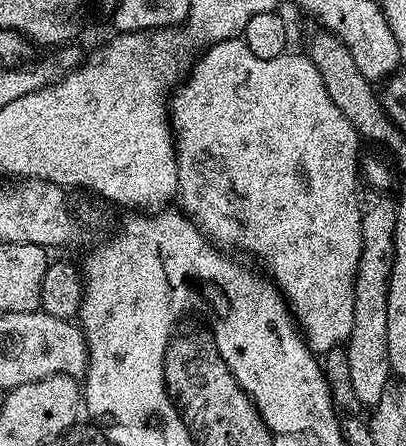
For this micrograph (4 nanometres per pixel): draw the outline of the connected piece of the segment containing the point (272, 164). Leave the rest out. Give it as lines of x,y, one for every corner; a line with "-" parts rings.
241,38
233,40
221,40
219,44
211,44
201,53
202,56
194,64
194,69
173,89
172,95
168,100
168,119
170,121
170,130
174,134
174,157
178,163
178,194
177,199
182,200
180,204
181,211
185,212
204,235
207,240
215,245
226,248
239,248
242,252
251,252
256,259
262,260
265,275
269,277
275,288
282,293
283,300
288,305
288,311
297,327
302,333
310,351
315,354
325,354
339,346
345,345
352,330
352,312
353,312
353,284
357,274
357,263
360,262
361,252
361,216
363,209
358,204
358,184
360,185
360,153
358,154
358,144
360,145
360,137
358,131
350,125
348,118
344,118
344,114
336,106
336,102
332,102
332,98
328,98
328,92
324,86
320,74
316,70
314,63
310,61
309,55
290,56
291,54
283,54
276,58
256,58
256,54
252,54
252,50
248,50
248,46

